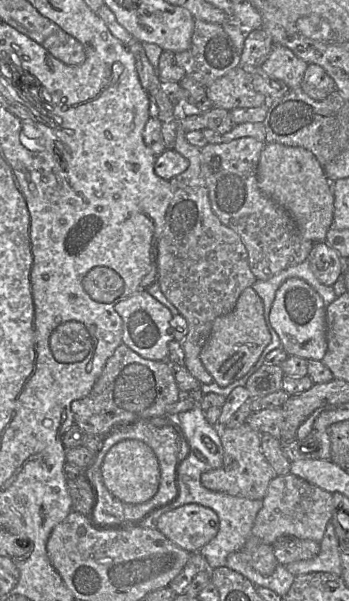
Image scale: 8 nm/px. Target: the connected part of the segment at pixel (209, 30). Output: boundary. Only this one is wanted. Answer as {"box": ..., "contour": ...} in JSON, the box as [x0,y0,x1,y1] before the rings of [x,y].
{"box":[175,19,241,87],"contour":[[[195,19],[191,46],[188,50],[175,53],[177,63],[184,69],[185,75],[193,78],[205,87],[224,76],[234,68],[241,66],[241,54],[220,24]]]}

